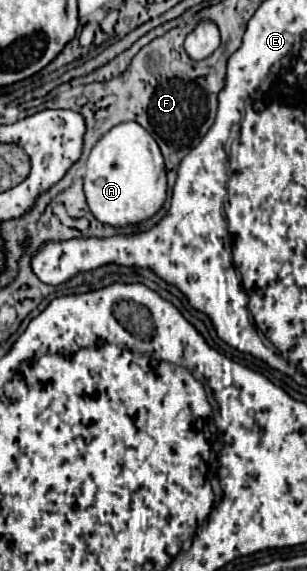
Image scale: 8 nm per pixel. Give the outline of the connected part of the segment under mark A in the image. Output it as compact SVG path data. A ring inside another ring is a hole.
M122 122L110 128L86 160L84 194L96 220L110 226L138 224L156 214L166 200L164 158L156 140L138 122Z

